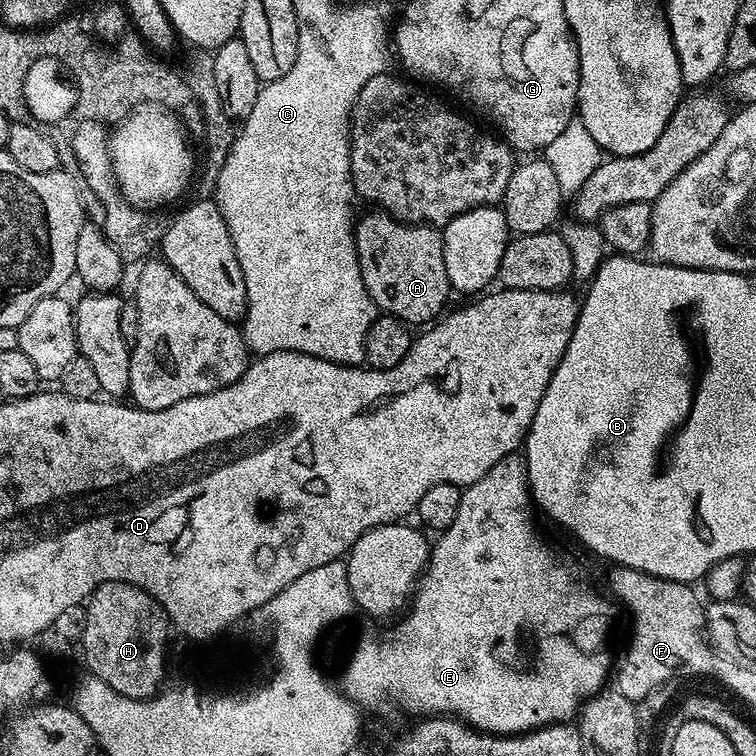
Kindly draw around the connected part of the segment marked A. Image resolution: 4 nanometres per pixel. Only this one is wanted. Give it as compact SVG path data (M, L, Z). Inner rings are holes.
M383 210L371 211L354 224L360 277L370 298L381 313L397 316L409 326L431 325L449 307L441 229L431 224L406 224Z

